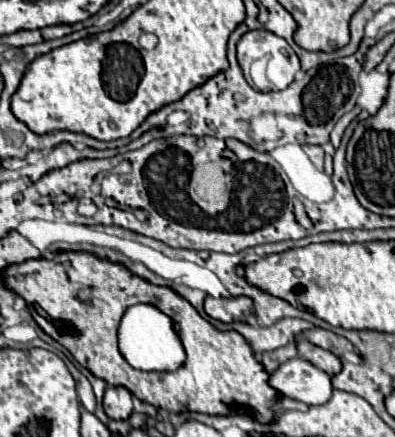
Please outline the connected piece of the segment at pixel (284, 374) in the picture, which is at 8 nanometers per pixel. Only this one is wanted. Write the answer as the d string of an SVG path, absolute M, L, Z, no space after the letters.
M301 357L289 359L273 371L269 383L283 397L291 397L307 405L325 405L333 395L331 377Z

